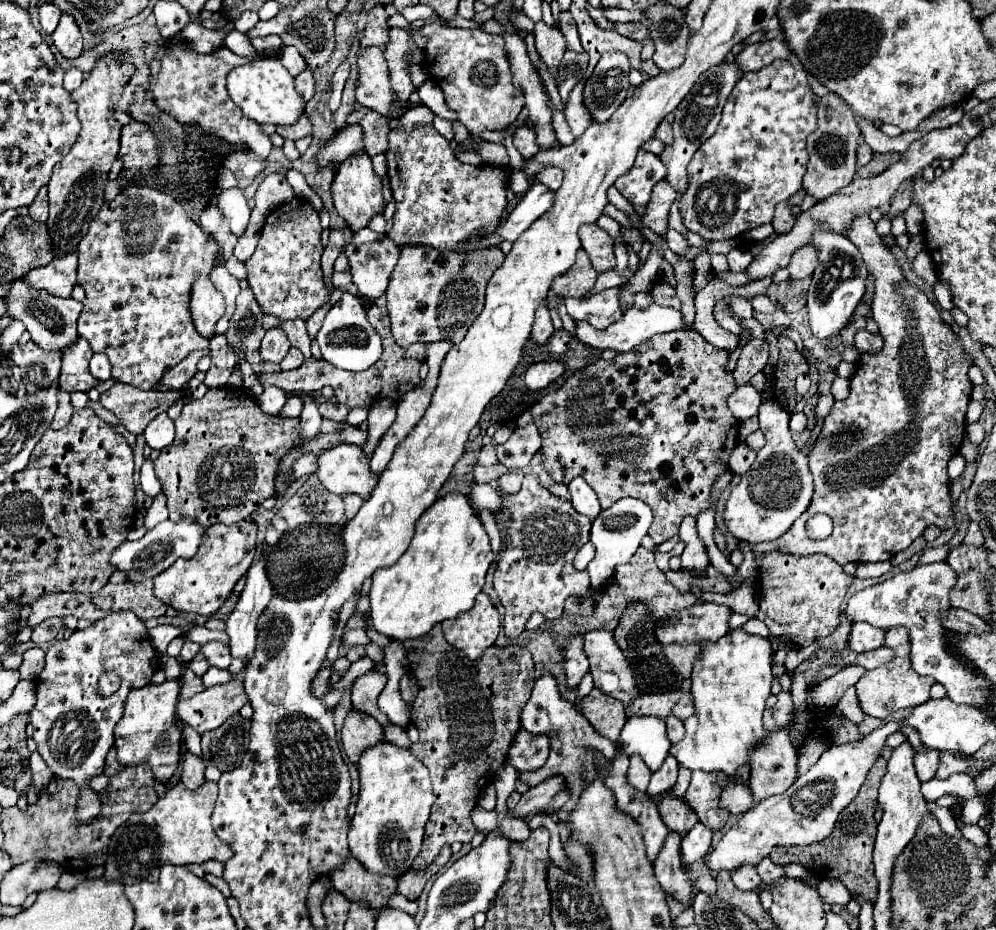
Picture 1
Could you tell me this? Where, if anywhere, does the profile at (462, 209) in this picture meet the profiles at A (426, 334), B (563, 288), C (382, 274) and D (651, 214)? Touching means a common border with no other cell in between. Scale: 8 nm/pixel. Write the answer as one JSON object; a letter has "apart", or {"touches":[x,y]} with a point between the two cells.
{"A":{"touches":[433,247]},"B":"apart","C":{"touches":[393,241]},"D":"apart"}

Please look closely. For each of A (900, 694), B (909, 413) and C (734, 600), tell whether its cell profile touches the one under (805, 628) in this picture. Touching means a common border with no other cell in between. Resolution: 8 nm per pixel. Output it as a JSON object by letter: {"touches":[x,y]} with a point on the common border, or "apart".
{"A":"apart","B":{"touches":[805,555]},"C":{"touches":[757,603]}}

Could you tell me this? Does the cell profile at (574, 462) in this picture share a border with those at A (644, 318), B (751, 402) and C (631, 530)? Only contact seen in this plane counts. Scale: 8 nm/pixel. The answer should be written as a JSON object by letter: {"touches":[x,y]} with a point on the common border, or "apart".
{"A":{"touches":[649,338]},"B":{"touches":[729,407]},"C":{"touches":[641,501]}}

